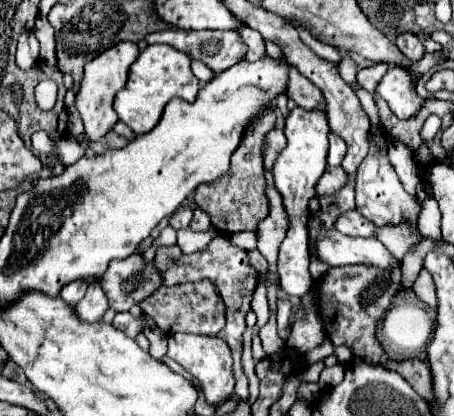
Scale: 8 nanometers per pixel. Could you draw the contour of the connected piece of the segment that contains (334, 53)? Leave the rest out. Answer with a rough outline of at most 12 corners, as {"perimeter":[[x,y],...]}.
{"perimeter":[[285,21],[299,31],[301,41],[307,43],[319,57],[339,63],[341,55],[335,47],[315,41],[307,29]]}

